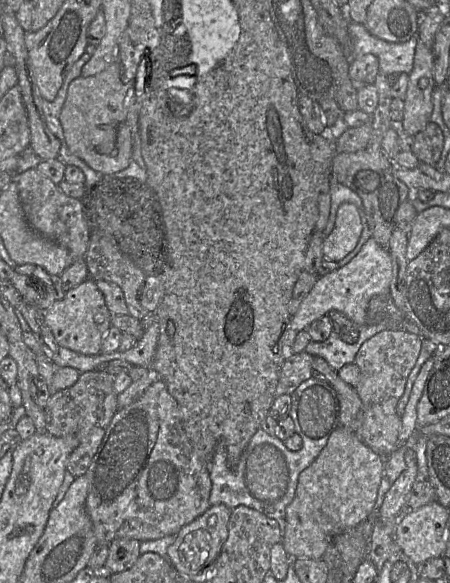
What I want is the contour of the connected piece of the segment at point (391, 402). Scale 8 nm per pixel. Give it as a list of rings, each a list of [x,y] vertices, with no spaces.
[[[404,329],[384,330],[365,341],[354,360],[360,369],[360,379],[355,389],[363,405],[363,422],[358,437],[383,458],[387,458],[401,446],[401,417],[397,413],[397,405],[416,363],[422,339]]]

